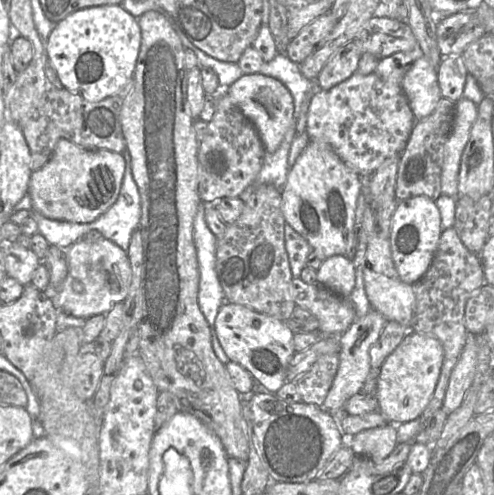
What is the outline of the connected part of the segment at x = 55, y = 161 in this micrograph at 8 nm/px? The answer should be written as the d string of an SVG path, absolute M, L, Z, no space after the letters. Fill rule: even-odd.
M59 139L49 161L32 171L28 194L32 210L59 221L89 223L105 213L117 200L125 171L121 153L107 149L85 149L66 139Z

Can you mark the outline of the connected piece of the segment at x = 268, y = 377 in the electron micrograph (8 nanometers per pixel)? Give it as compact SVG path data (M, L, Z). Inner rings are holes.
M225 302L215 320L216 334L230 361L245 368L255 380L256 393L276 393L287 381L287 369L294 356L294 333L285 322L244 305Z

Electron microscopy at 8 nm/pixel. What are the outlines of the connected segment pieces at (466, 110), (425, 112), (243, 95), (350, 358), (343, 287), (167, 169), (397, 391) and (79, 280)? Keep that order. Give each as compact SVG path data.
M461 97L455 106L452 130L444 145L441 171L441 194L458 195L458 175L463 150L468 142L470 131L477 118L478 105Z
M424 56L412 64L403 77L401 86L417 120L430 115L442 97L437 70Z
M260 73L243 74L225 89L225 93L255 126L266 153L275 152L293 118L294 102L287 87L280 81Z
M371 309L365 316L356 318L350 327L340 335L339 366L332 386L322 404L330 412L343 409L345 402L359 393L370 372L370 347L377 341L387 320L378 311Z
M345 255L326 258L316 272L319 285L342 297L349 297L355 286L355 267Z
M153 10L146 11L138 19L138 25L141 30L141 45L136 61L136 66L133 73L134 86L130 93L125 98L121 111L120 123L124 136L126 150L130 153L131 169L134 181L138 187L140 195L141 216L139 222L139 230L142 237L142 270L141 270L141 302L142 302L142 317L137 325L139 334L139 349L138 354L143 359L146 368L157 389L170 392L176 404L177 411L186 412L197 417L210 430L212 430L221 440L226 454L230 458L236 458L243 462L247 462L249 458L249 444L246 434L246 425L244 423L241 412L241 394L235 389L232 384L225 365L220 362L214 353L212 346L212 338L209 324L199 308L198 292L199 292L199 267L197 260L197 251L193 239L194 218L201 201L198 195L199 182L199 164L198 164L198 145L192 121L194 119L189 115L189 105L187 101L187 69L184 65L185 48L183 47L180 38L171 26L167 18Z
M409 330L380 367L377 380L379 411L389 423L402 424L422 415L434 393L443 359L443 346L437 338Z
M101 237L96 241L78 240L65 250L68 274L59 289L50 291L53 306L59 312L88 319L91 316L106 315L117 303L123 302L131 284L131 266L127 252L111 240Z

